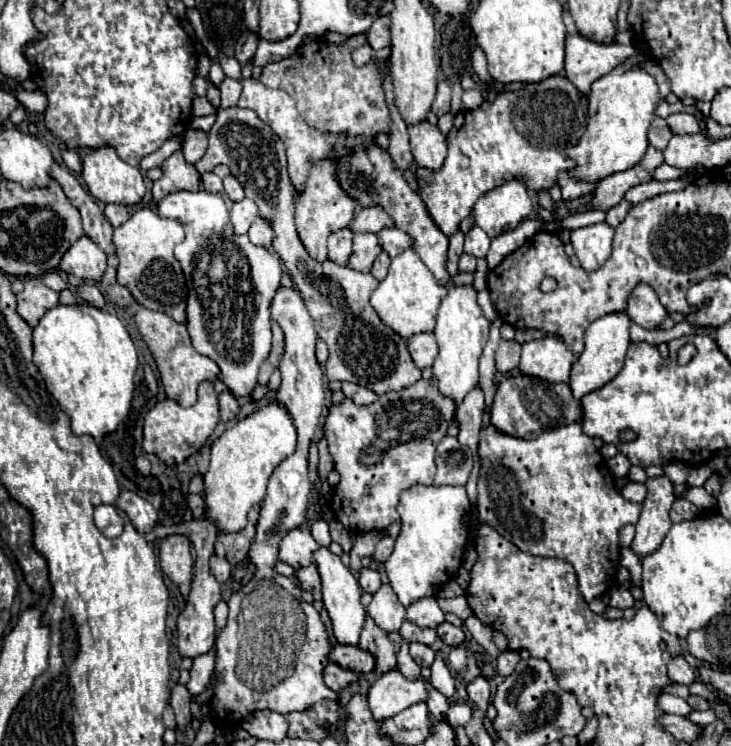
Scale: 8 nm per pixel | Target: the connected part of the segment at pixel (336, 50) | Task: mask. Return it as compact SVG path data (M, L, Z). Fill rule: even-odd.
M352 36L346 44L328 44L326 40L320 42L308 42L302 44L292 56L280 60L280 62L272 62L264 68L260 82L270 86L270 88L282 88L286 90L290 96L294 96L296 100L296 108L300 110L300 114L306 118L306 122L310 126L314 126L316 130L322 132L348 132L348 134L366 134L366 136L376 136L378 132L388 132L390 126L390 114L388 114L388 106L384 102L384 90L382 90L382 78L376 72L374 64L368 62L366 66L358 68L352 62L352 50L356 46L366 44L366 36Z

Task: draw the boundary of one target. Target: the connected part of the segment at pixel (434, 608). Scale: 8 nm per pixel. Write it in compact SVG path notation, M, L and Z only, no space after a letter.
M422 598L422 600L408 606L406 620L410 620L416 626L436 628L438 624L444 622L444 612L438 608L436 598Z

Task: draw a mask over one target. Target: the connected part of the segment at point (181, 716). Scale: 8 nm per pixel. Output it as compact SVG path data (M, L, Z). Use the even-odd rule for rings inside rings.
M182 684L174 686L172 698L170 698L170 706L174 708L174 714L176 714L176 728L184 730L190 724L190 720L192 720L192 714L190 714L190 694L188 694L186 686L182 686Z

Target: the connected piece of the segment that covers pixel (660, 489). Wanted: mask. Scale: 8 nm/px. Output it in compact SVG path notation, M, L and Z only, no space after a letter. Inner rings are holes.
M648 478L644 486L648 494L642 502L642 514L636 522L636 538L632 542L632 550L640 558L654 552L662 544L672 524L668 514L674 504L674 484L670 482L670 478Z

